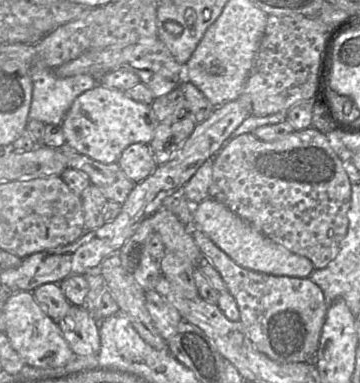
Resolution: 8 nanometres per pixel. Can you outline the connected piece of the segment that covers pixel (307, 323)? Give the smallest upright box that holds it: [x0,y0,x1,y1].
[191,226,329,363]

